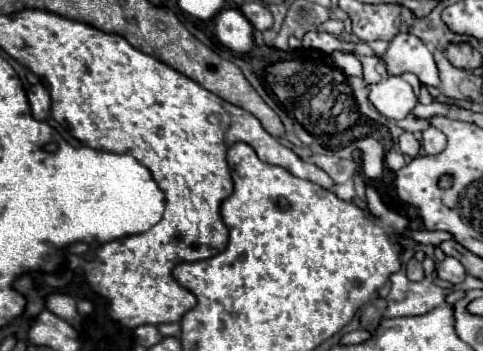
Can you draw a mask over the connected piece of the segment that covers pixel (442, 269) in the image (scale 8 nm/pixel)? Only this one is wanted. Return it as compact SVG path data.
M447 256L439 264L437 274L439 274L441 280L447 280L451 284L461 284L465 280L465 268L463 268L463 264L457 258L451 258L451 256Z

